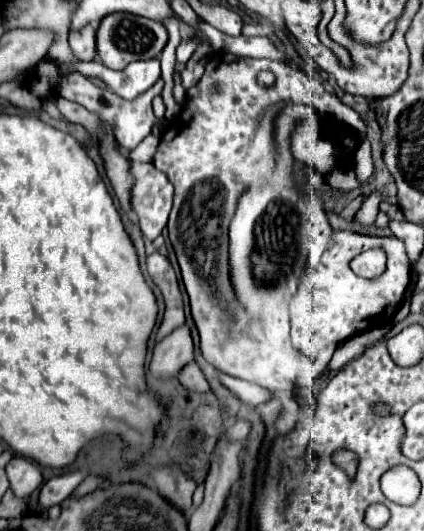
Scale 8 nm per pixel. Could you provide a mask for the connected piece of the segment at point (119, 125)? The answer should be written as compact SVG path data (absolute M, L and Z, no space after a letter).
M75 72L71 76L67 76L61 86L59 86L59 96L71 100L71 102L77 102L81 106L85 106L89 112L95 112L99 118L105 118L107 124L111 126L113 130L113 136L115 140L123 146L123 148L129 148L133 150L149 132L151 132L151 126L157 122L153 110L151 110L151 100L155 96L159 96L163 90L163 78L159 78L147 92L141 92L141 96L137 96L135 100L123 100L121 96L115 96L115 92L111 92L109 88L99 88L95 86L87 76Z

